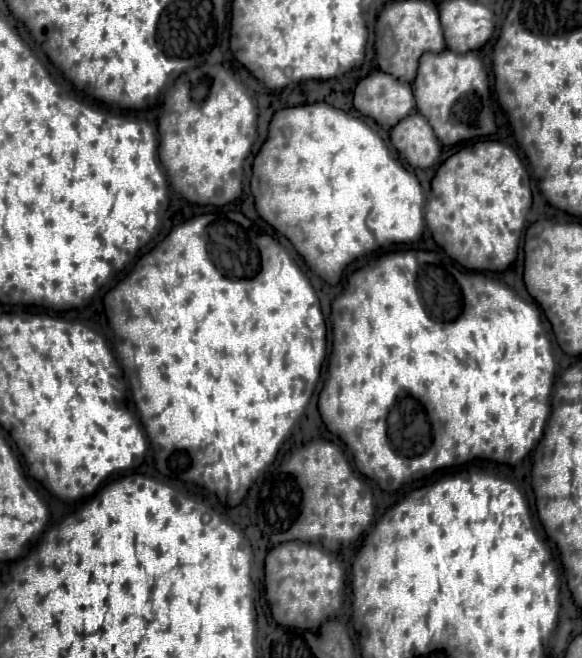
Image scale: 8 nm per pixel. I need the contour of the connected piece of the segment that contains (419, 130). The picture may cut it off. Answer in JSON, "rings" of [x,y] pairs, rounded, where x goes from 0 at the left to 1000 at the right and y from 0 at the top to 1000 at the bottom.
{"rings":[[[722,170],[691,179],[674,195],[670,213],[711,255],[739,255],[756,243],[756,216]]]}

